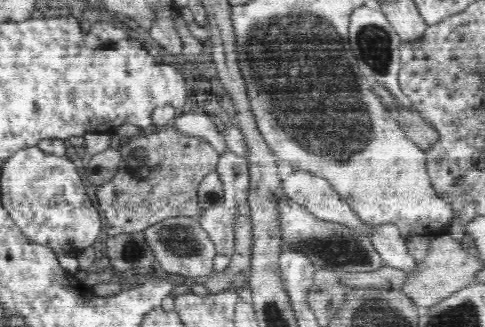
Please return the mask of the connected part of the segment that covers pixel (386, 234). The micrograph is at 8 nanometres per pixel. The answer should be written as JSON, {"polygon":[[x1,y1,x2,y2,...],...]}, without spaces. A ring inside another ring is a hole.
{"polygon":[[387,225,376,232,369,232,369,230,366,232,372,237,374,247,383,259,383,264,404,271,415,268,417,261,412,254,409,254,405,239,400,236,396,226]]}

